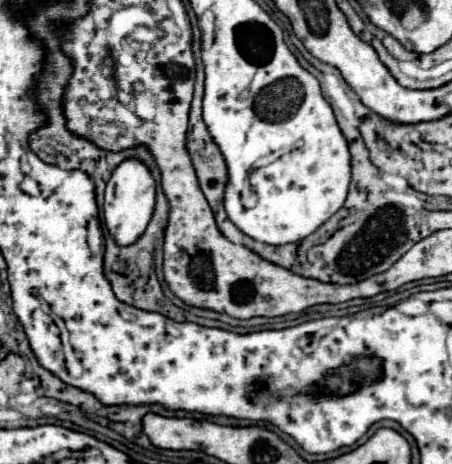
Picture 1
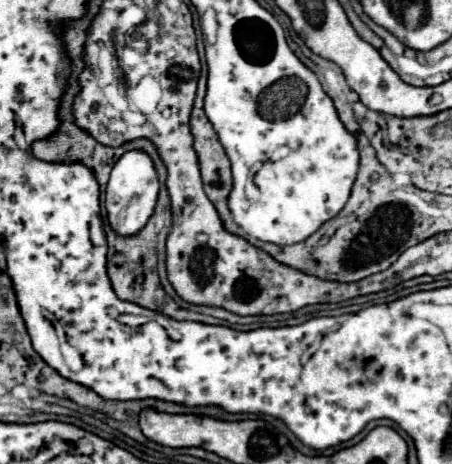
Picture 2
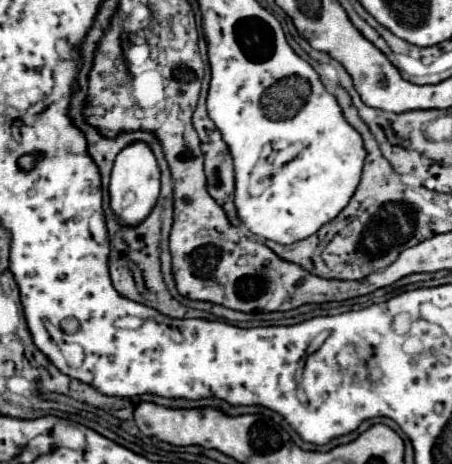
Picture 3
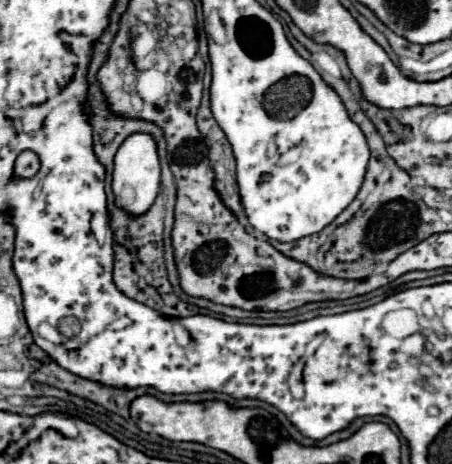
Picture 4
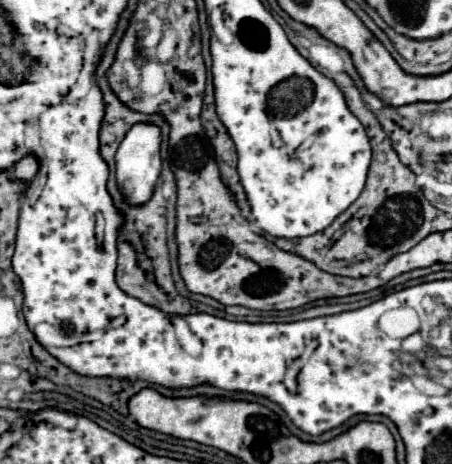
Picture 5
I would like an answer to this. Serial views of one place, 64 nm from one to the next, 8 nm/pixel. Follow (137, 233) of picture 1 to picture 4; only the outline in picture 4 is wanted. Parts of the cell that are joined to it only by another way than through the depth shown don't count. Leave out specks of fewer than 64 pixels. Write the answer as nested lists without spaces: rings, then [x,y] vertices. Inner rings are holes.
[[[130,136],[118,148],[114,156],[114,174],[112,174],[112,192],[114,204],[128,212],[130,216],[142,216],[156,200],[160,192],[160,162],[156,154],[156,142],[152,136]]]

